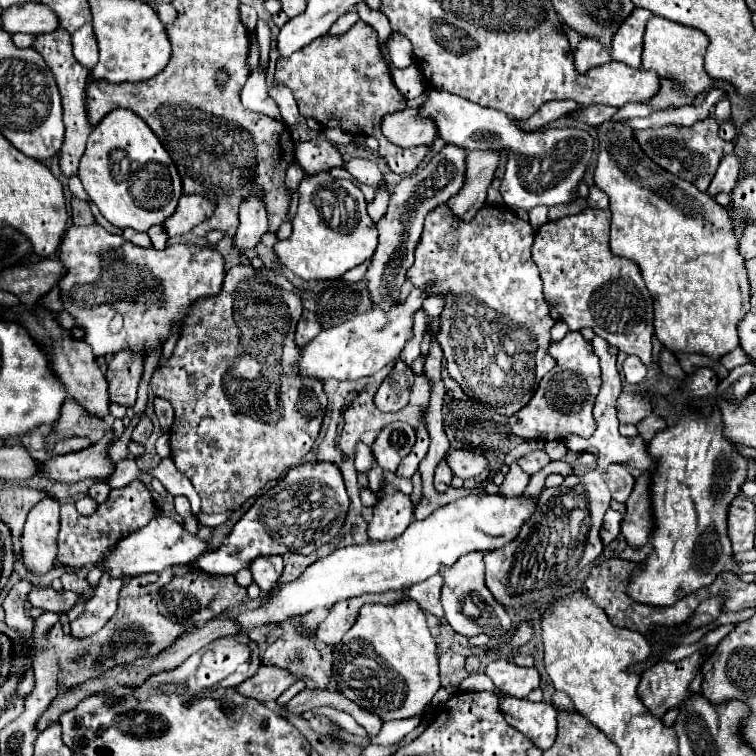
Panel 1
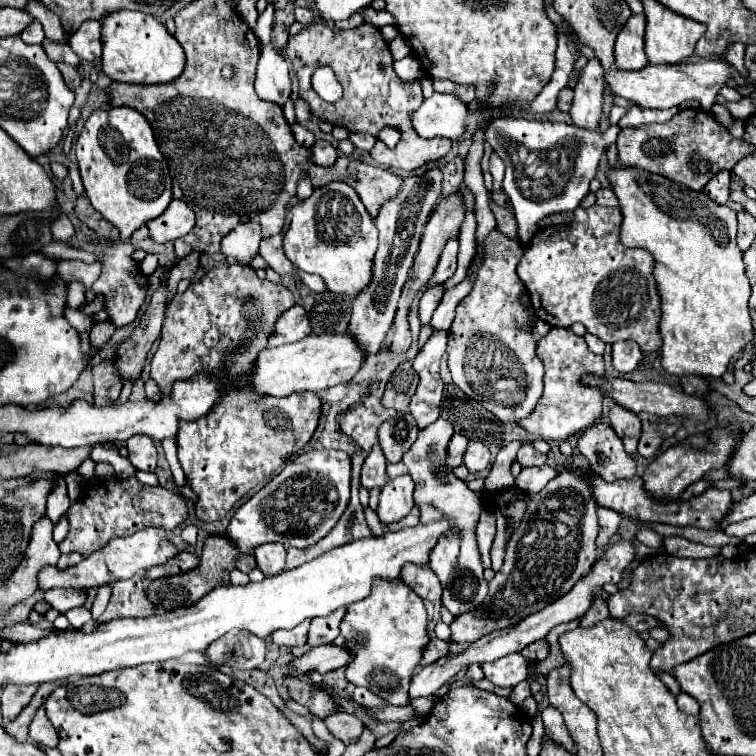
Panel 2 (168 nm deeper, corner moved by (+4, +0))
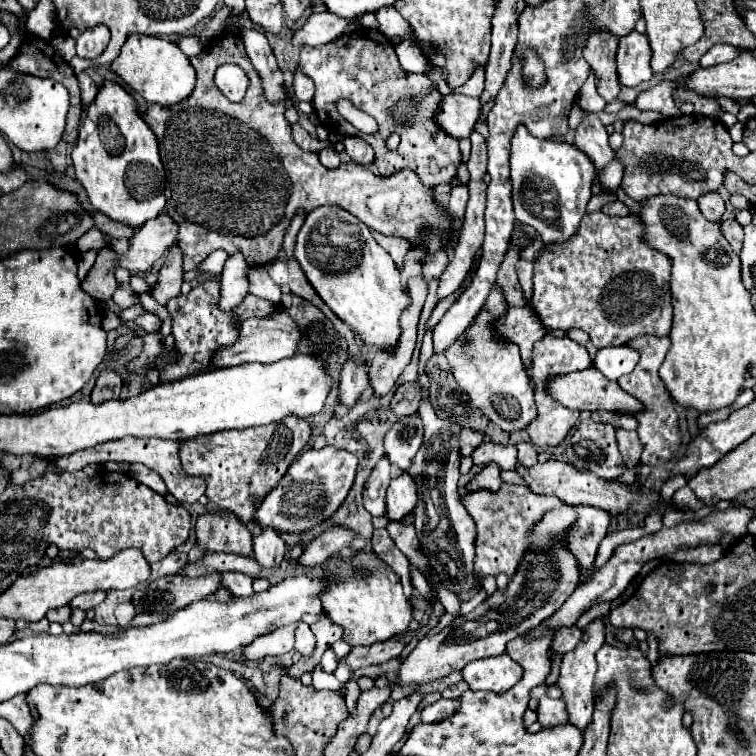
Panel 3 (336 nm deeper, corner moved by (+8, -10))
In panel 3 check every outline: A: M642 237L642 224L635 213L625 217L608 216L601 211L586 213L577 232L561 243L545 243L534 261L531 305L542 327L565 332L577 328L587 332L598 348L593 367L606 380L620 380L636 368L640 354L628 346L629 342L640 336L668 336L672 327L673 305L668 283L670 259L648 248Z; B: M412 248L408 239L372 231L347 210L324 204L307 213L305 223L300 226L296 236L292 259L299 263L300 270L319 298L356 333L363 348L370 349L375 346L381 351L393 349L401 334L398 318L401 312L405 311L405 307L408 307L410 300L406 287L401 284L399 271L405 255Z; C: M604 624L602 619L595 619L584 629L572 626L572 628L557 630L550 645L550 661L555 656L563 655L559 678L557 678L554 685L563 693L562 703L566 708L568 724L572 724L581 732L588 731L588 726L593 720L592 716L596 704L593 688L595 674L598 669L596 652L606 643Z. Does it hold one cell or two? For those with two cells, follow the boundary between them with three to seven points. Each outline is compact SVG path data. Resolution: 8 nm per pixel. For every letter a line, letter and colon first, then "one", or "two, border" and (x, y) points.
A: two, border (627, 344), (612, 346), (598, 349)
B: two, border (372, 231), (372, 237), (387, 252), (399, 269)
C: two, border (584, 629), (581, 639), (573, 649), (567, 651), (564, 655)

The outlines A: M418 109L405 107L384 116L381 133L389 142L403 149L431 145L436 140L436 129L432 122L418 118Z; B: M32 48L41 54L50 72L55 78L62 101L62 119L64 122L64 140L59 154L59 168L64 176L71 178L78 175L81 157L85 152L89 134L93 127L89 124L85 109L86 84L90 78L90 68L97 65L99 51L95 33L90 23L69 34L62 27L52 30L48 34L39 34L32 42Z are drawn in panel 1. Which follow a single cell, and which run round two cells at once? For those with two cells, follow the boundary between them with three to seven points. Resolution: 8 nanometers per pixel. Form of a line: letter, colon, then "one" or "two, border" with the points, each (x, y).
A: one
B: two, border (71, 34), (72, 54), (89, 69)

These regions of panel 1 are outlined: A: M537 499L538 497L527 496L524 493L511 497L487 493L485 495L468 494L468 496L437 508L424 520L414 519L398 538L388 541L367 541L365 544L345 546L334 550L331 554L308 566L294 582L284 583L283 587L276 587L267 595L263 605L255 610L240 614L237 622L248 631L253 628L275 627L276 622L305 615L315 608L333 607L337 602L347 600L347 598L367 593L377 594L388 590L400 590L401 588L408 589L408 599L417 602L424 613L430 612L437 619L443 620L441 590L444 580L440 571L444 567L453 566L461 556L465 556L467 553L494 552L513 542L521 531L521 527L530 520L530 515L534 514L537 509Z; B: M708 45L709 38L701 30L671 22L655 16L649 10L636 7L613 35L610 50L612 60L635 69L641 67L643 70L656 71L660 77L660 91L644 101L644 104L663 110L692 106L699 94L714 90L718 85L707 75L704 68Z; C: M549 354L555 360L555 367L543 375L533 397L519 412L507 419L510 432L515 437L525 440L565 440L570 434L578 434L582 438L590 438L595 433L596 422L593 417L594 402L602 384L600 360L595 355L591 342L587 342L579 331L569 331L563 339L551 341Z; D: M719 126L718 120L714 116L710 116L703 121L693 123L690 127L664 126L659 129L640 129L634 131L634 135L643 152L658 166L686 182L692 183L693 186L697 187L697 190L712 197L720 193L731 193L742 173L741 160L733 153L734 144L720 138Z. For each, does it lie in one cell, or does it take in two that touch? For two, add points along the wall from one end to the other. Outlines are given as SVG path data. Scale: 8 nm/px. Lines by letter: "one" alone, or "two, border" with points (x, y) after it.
A: two, border (439, 574), (437, 573), (426, 580), (414, 584), (408, 589)
B: two, border (654, 15), (646, 22), (643, 32), (641, 66)
C: one
D: two, border (732, 153), (726, 153), (719, 160), (706, 192)

